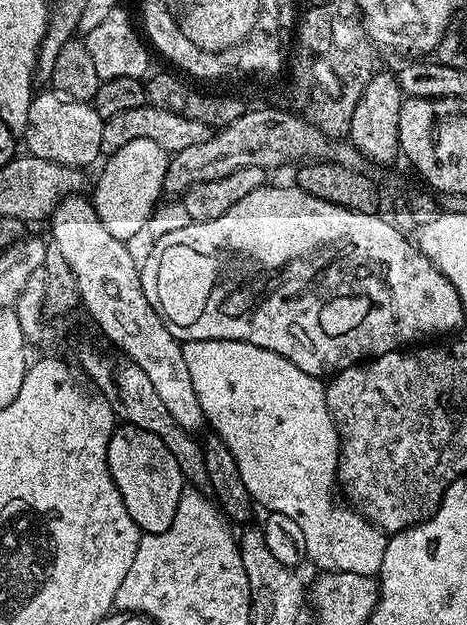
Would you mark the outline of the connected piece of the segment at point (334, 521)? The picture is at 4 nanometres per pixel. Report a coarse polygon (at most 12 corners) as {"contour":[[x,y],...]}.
{"contour":[[240,340],[182,343],[206,422],[319,571],[387,535],[334,503],[321,377]]}

